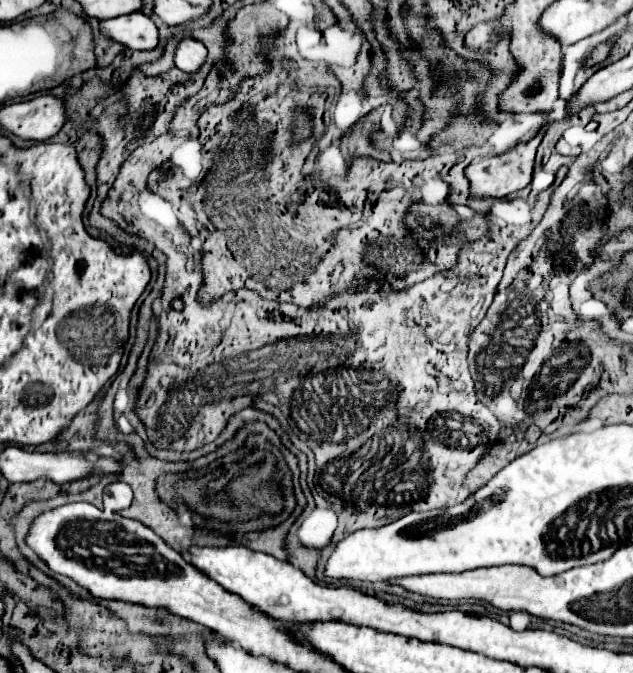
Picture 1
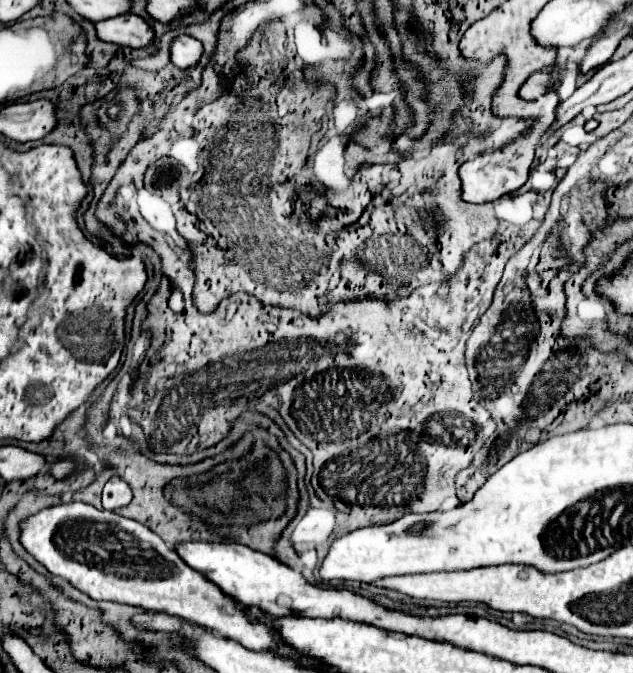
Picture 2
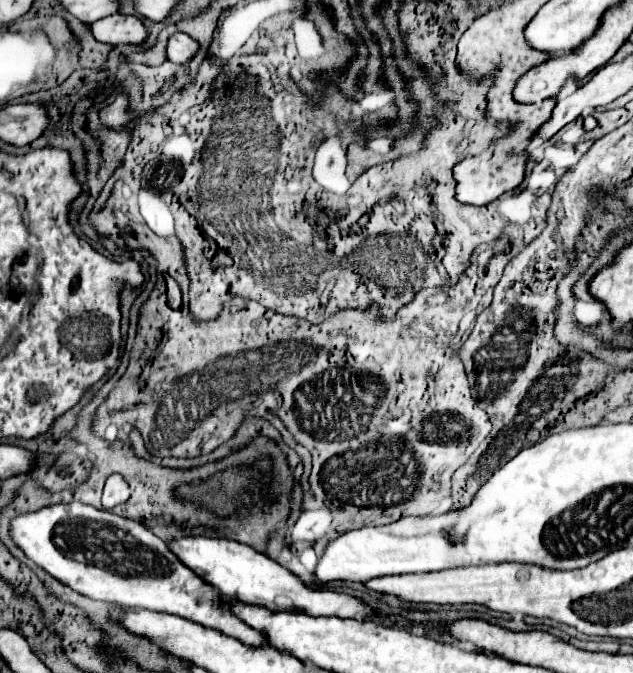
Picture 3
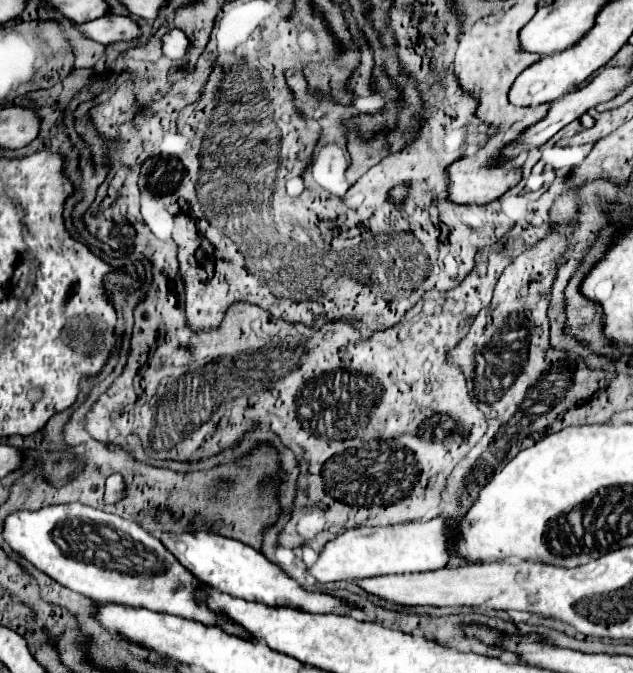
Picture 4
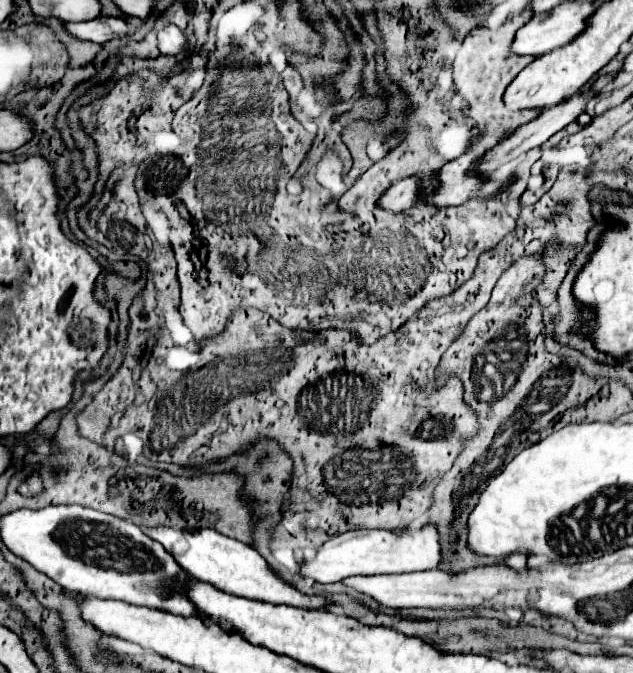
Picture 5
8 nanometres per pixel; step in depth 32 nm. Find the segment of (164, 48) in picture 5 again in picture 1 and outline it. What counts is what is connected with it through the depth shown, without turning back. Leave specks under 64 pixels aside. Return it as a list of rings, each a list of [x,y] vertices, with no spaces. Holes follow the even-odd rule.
[[[184,36],[178,40],[176,44],[176,52],[174,52],[174,64],[184,70],[184,72],[196,72],[202,62],[206,58],[206,48],[202,42]]]

